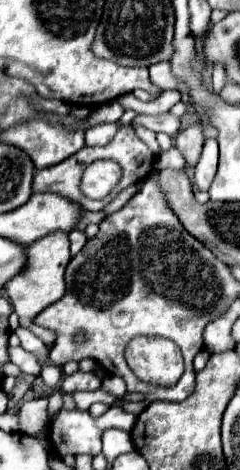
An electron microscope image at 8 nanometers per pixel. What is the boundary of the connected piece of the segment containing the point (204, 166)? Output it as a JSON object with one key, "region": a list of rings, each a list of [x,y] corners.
{"region":[[[208,138],[204,142],[204,150],[202,156],[196,164],[196,172],[194,172],[194,186],[198,190],[208,190],[214,176],[216,176],[216,166],[218,166],[218,142],[214,138]]]}

